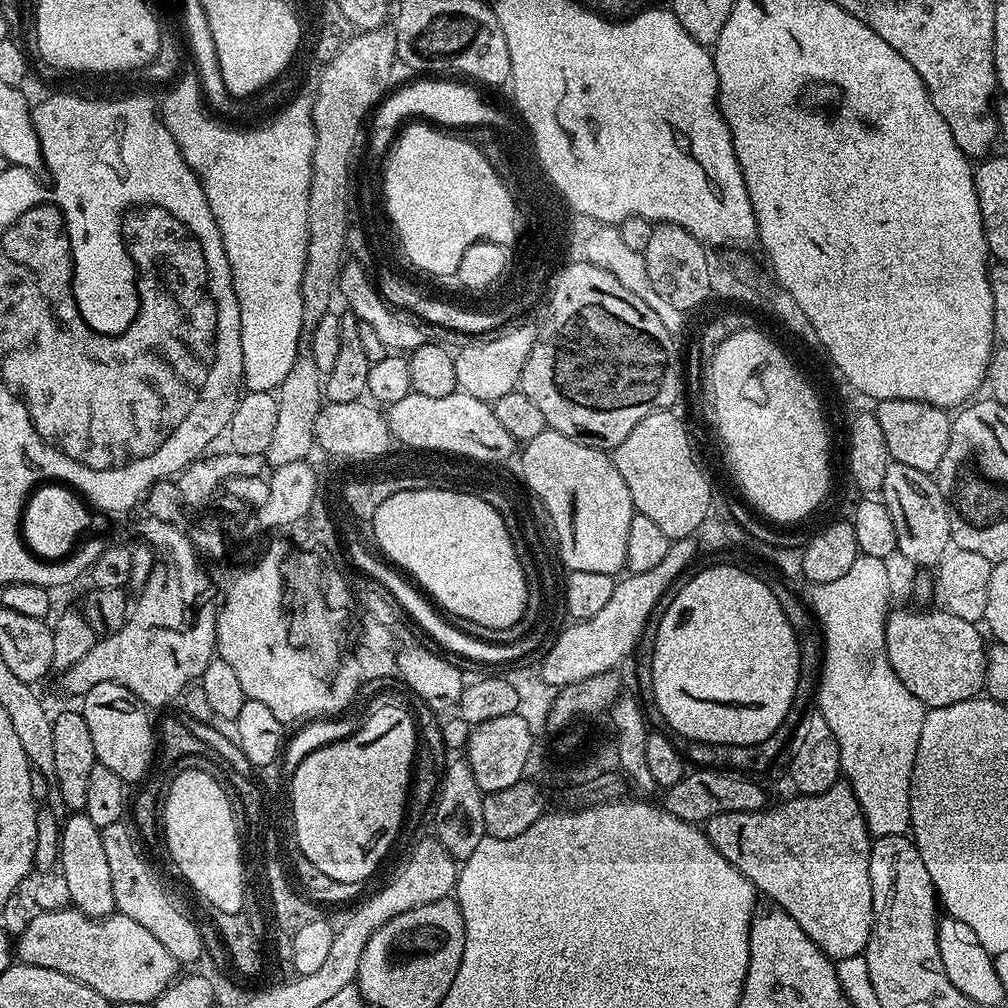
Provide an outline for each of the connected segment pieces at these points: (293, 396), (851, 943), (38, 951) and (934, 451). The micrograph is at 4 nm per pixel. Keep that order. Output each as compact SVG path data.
M311 354L297 356L290 374L286 374L286 382L282 382L276 396L278 402L278 422L274 429L274 439L270 441L266 457L272 468L281 468L299 460L308 460L308 451L314 448L316 435L314 422L318 418L322 405L325 403L322 387L322 373L314 366Z
M838 782L822 794L793 797L784 805L773 803L757 812L714 814L706 822L708 841L754 885L761 897L769 896L775 907L790 914L825 956L837 962L861 955L872 933L870 850L874 839L868 832L862 806L847 782Z
M71 906L55 909L53 912L42 912L33 918L26 926L25 932L15 941L14 952L19 963L46 966L46 970L58 970L58 974L66 974L90 986L90 990L98 990L102 998L111 1000L116 1006L122 1002L151 1005L178 976L178 965L170 950L166 950L166 946L162 946L162 942L158 942L158 938L154 938L150 930L145 930L140 923L134 922L134 918L113 914L105 916L103 920L92 920Z
M878 400L874 411L886 437L889 457L902 466L914 466L914 470L935 474L946 455L946 446L950 446L952 416L943 408L917 400Z

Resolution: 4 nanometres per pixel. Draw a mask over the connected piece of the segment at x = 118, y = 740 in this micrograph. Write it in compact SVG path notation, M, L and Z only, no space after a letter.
M102 682L102 686L94 686L94 690L83 696L82 704L90 739L94 741L96 763L106 766L106 770L114 770L114 774L126 782L142 779L148 767L154 764L152 751L155 753L158 748L158 736L154 724L152 728L146 705L130 694L126 686L118 686L114 682Z

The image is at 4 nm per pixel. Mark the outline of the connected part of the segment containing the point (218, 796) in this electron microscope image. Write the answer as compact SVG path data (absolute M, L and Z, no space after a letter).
M202 768L180 770L166 788L164 797L164 831L163 843L168 843L168 852L176 863L178 871L184 875L184 880L207 903L207 907L226 911L227 914L242 912L243 902L243 855L242 836L236 833L236 816L224 787Z

